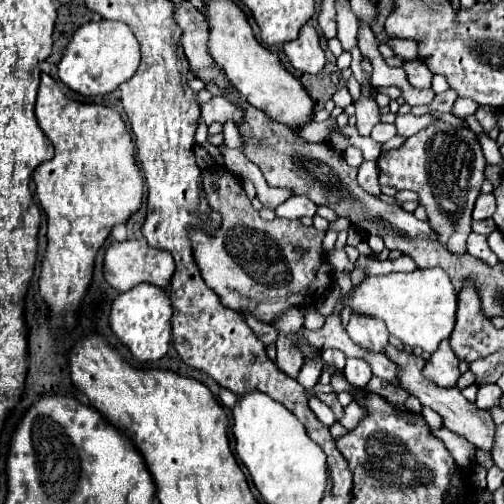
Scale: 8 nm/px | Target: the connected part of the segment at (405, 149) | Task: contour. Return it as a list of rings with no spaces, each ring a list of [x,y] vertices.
[[[435,121],[409,137],[401,147],[387,151],[379,157],[379,183],[395,187],[397,191],[409,189],[419,195],[419,203],[427,211],[431,229],[437,233],[439,243],[449,251],[463,255],[465,241],[471,233],[471,211],[479,197],[485,157],[479,139],[473,131],[451,127],[445,121]]]

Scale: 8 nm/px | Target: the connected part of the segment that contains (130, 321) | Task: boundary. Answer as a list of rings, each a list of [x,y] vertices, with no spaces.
[[[141,283],[131,291],[121,293],[113,301],[109,325],[111,331],[117,335],[117,339],[129,349],[131,357],[139,363],[147,363],[147,361],[157,361],[167,353],[171,341],[171,315],[173,307],[169,303],[169,295],[155,285]]]

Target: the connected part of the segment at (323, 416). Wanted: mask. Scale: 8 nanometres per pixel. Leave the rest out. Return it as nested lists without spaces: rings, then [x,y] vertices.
[[[315,393],[309,397],[309,407],[313,409],[313,413],[317,415],[317,419],[319,419],[323,425],[331,427],[331,425],[335,423],[335,415],[333,415],[333,411],[331,411],[323,401],[319,401],[319,397],[317,397]]]

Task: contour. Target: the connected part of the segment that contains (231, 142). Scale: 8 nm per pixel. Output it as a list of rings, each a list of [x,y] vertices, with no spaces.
[[[233,121],[223,125],[223,141],[225,141],[227,147],[241,149],[241,135],[239,135],[239,129],[237,129],[237,125]]]

